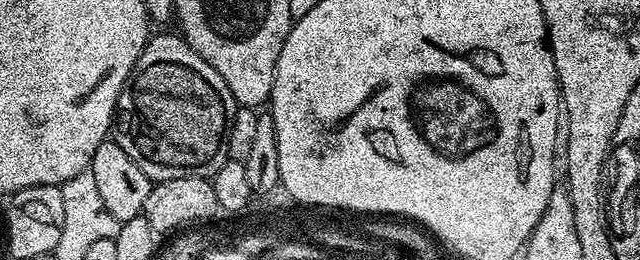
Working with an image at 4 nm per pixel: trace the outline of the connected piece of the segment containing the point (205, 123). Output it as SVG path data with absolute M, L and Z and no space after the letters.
M154 34L141 50L133 72L119 93L111 131L123 153L143 169L150 181L175 177L209 179L229 158L227 137L238 106L231 97L231 89L223 85L223 77L219 77L219 73L215 73L215 69L211 69L211 65L207 65L207 61L203 61L203 57L199 57L180 34Z

